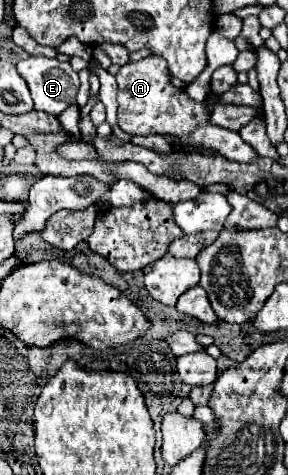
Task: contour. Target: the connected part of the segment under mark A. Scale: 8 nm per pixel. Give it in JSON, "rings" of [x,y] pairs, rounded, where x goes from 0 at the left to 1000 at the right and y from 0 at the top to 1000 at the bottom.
{"rings":[[[514,118],[479,131],[431,135],[403,156],[410,168],[410,265],[458,286],[597,282],[667,307],[722,307],[819,341],[889,337],[889,316],[854,303],[826,278],[778,274],[722,257],[722,232],[701,215],[674,215],[625,185],[590,177],[583,135],[556,118]]]}

